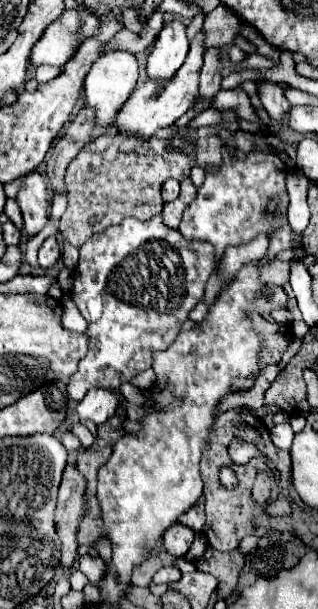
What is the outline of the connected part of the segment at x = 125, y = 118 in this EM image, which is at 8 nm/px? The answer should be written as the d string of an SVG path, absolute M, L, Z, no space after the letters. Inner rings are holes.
M200 30L194 40L190 42L190 52L186 62L180 66L180 70L168 80L168 86L164 90L158 90L156 80L148 80L140 88L134 90L134 94L128 98L124 108L118 112L118 128L120 134L140 134L144 138L152 136L156 128L168 128L172 126L186 110L196 102L198 98L198 80L200 80L200 70L204 64L204 32Z

